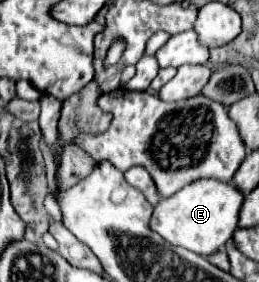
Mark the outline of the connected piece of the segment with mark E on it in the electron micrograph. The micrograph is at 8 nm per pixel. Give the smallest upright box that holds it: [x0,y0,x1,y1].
[151,180,243,256]

